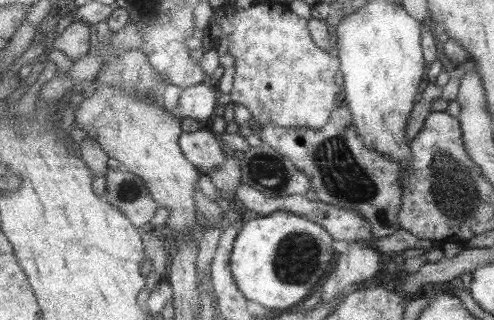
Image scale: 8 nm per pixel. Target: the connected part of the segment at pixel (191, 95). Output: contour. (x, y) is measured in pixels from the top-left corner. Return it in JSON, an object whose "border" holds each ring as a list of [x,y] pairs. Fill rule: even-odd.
{"border":[[[198,84],[182,91],[176,109],[181,117],[194,122],[205,121],[219,106],[219,95],[219,92],[214,92],[206,84]]]}

